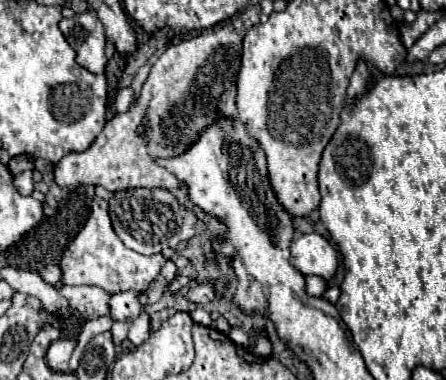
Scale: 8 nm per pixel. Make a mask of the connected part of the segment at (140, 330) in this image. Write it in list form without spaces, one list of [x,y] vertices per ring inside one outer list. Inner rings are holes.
[[[141,313],[129,327],[129,341],[133,345],[141,345],[145,339],[147,339],[147,333],[149,333],[149,315],[147,313]]]

